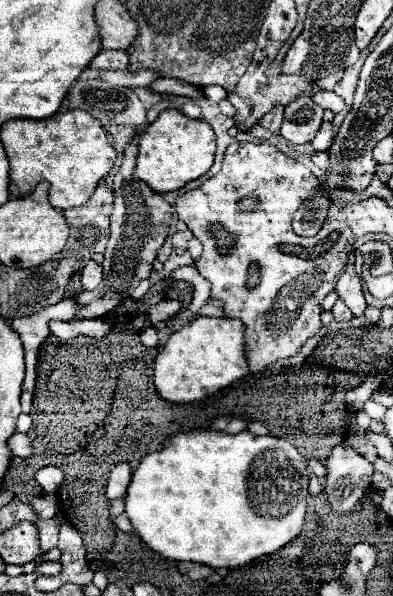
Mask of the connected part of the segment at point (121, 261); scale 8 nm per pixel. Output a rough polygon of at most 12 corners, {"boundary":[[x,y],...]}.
{"boundary":[[113,176],[103,282],[75,296],[77,320],[111,314],[149,278],[173,208],[133,176]]}

